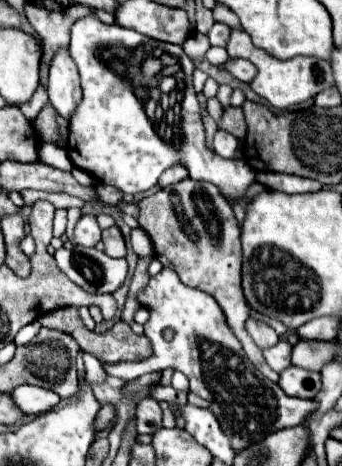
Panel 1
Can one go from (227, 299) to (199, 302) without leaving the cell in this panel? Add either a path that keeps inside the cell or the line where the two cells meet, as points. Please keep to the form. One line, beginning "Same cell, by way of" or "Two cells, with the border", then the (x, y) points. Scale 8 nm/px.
Two cells, with the border (163, 268), (169, 267), (178, 274), (182, 283), (185, 283), (188, 287), (205, 291), (216, 299), (226, 316), (230, 329), (238, 337), (245, 351)

